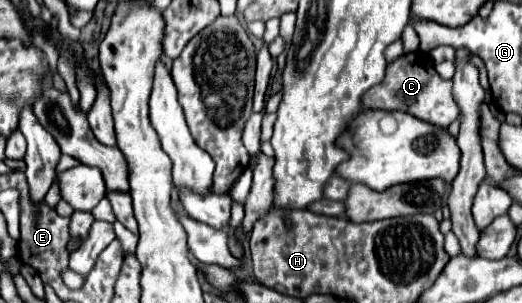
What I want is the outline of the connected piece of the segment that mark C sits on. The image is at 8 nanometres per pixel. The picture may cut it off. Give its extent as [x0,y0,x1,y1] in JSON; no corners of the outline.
[363,51,459,129]

